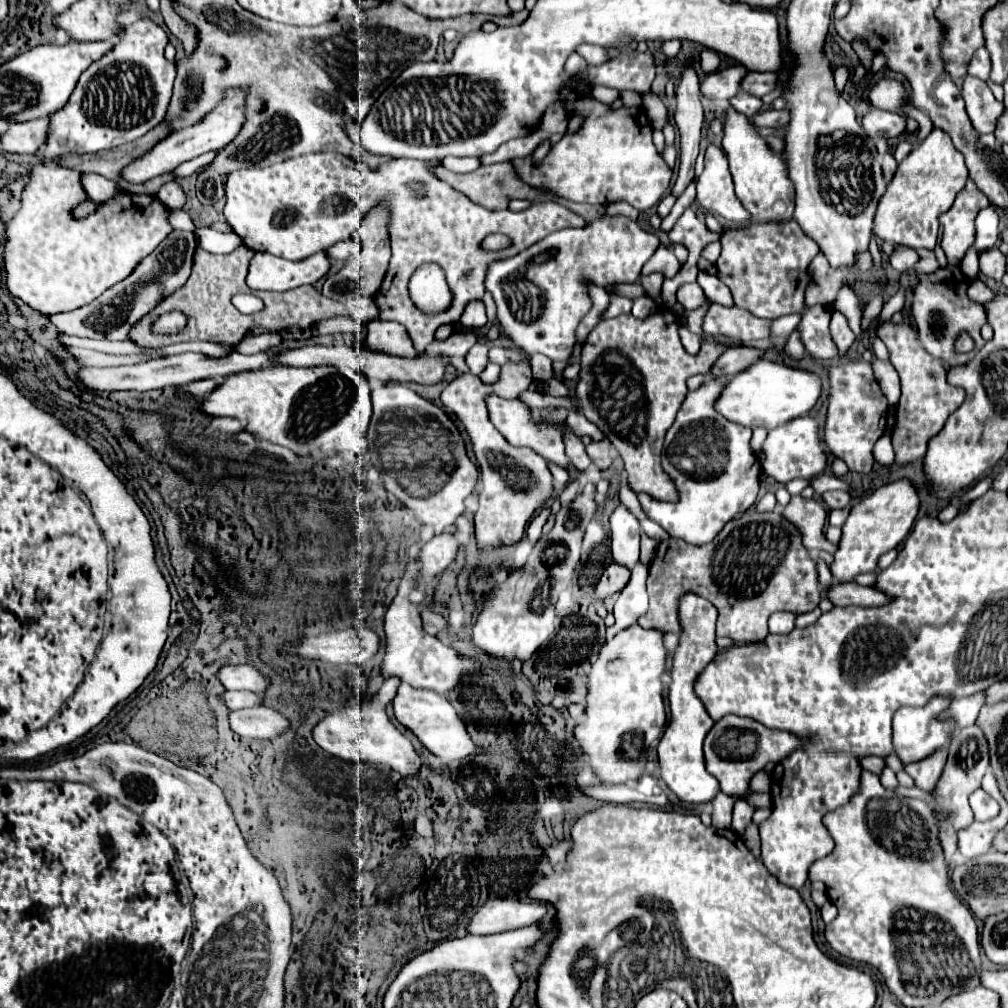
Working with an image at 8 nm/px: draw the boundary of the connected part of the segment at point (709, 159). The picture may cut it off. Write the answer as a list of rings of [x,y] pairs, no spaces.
[[[709,145],[705,151],[705,171],[697,179],[697,203],[705,211],[719,213],[727,221],[749,223],[749,215],[733,193],[733,181],[725,153]]]

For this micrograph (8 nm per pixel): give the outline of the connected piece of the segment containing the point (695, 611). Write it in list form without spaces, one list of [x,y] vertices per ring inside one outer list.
[[[685,593],[679,599],[679,625],[681,625],[681,637],[679,645],[673,651],[673,667],[671,667],[671,679],[673,683],[669,685],[667,699],[669,699],[669,725],[665,727],[665,733],[659,739],[657,751],[659,751],[659,765],[661,765],[661,775],[669,789],[683,801],[683,803],[707,803],[719,793],[719,783],[705,771],[703,763],[703,739],[713,727],[713,719],[707,715],[703,703],[693,693],[693,683],[703,671],[703,667],[713,659],[717,653],[715,645],[715,621],[717,621],[717,611],[715,605],[709,603],[707,599]]]

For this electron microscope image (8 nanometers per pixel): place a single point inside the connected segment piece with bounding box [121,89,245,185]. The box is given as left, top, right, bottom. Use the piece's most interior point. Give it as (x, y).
(220, 126)

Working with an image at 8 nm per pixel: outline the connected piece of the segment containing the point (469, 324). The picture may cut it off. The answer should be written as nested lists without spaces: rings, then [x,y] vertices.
[[[475,301],[475,303],[469,303],[467,305],[467,311],[461,315],[461,321],[459,321],[465,329],[469,331],[479,331],[487,325],[487,317],[485,317],[485,307],[481,301]]]

